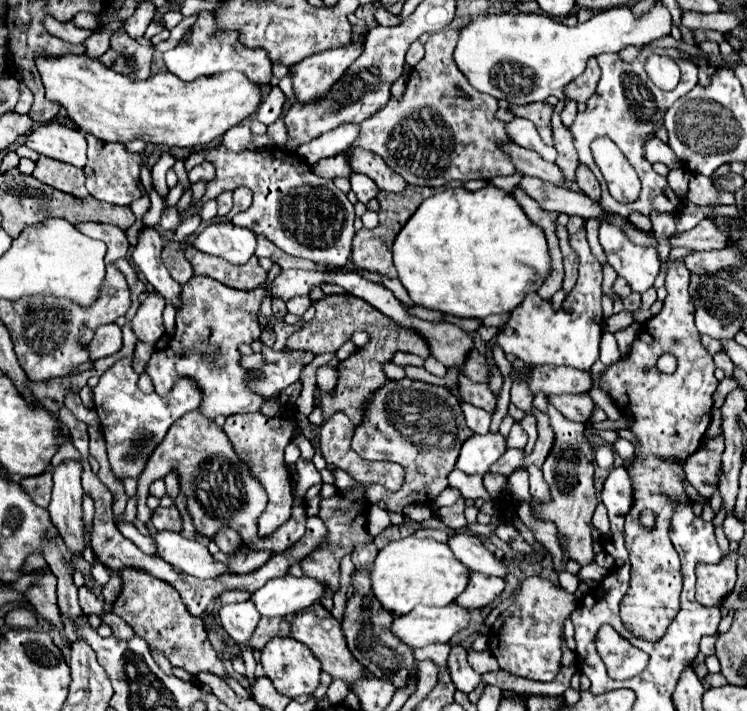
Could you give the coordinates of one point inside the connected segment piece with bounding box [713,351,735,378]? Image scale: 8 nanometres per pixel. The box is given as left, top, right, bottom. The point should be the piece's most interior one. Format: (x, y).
(721, 360)

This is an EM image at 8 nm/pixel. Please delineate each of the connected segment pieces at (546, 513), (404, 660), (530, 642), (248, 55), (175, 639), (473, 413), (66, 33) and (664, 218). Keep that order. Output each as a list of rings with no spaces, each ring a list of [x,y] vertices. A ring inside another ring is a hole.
[[[548,406],[548,418],[554,432],[552,450],[542,466],[544,480],[550,488],[550,502],[540,502],[532,498],[532,516],[542,522],[552,522],[558,528],[560,548],[566,552],[568,560],[578,562],[580,566],[594,562],[592,552],[592,514],[598,504],[594,488],[594,448],[590,446],[584,430],[584,424],[570,422],[560,416],[556,408]]]
[[[356,570],[352,574],[352,584],[354,584],[354,594],[346,606],[344,622],[342,622],[342,632],[346,636],[348,650],[374,676],[392,678],[396,686],[404,686],[408,672],[416,670],[416,664],[412,664],[412,650],[406,648],[406,644],[400,644],[400,640],[396,640],[396,636],[392,636],[392,632],[390,632],[392,614],[386,612],[384,608],[380,608],[380,602],[376,600],[376,596],[372,596],[368,572]]]
[[[538,576],[526,578],[516,602],[504,610],[488,632],[488,646],[500,668],[522,678],[550,682],[560,672],[560,632],[568,614],[576,608],[576,598],[564,588]]]
[[[200,12],[196,24],[192,26],[192,38],[188,44],[178,44],[174,50],[164,52],[164,62],[172,74],[184,80],[194,80],[198,76],[212,76],[216,72],[236,70],[248,76],[259,87],[270,84],[272,78],[272,62],[268,60],[264,50],[248,50],[244,48],[234,32],[218,32],[214,24],[214,16],[210,12]]]
[[[122,570],[120,576],[124,580],[124,588],[120,596],[112,602],[112,612],[118,614],[128,626],[132,626],[136,636],[144,638],[152,646],[152,650],[168,656],[172,666],[184,668],[194,676],[200,672],[210,672],[220,678],[228,678],[224,660],[212,648],[202,618],[188,612],[180,594],[168,582],[152,578],[140,570]]]
[[[460,402],[460,408],[466,416],[466,424],[478,432],[478,434],[486,434],[488,432],[488,426],[490,426],[490,412],[486,410],[480,410],[468,402]]]
[[[46,16],[44,28],[46,28],[50,34],[54,34],[54,36],[58,36],[58,38],[72,44],[81,44],[92,34],[92,30],[76,28],[72,22],[58,22],[54,16]]]
[[[652,212],[650,214],[650,222],[652,222],[652,228],[656,230],[656,236],[660,238],[660,244],[662,244],[658,256],[660,256],[662,262],[666,262],[668,252],[670,252],[670,248],[668,248],[668,236],[672,236],[672,232],[676,232],[674,216],[662,214],[662,212]]]

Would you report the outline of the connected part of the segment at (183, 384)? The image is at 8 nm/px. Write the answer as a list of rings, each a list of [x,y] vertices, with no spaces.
[[[124,358],[110,366],[100,376],[96,388],[92,388],[96,404],[94,408],[100,418],[112,474],[120,482],[124,482],[126,478],[140,478],[140,474],[144,472],[144,464],[148,462],[156,446],[164,440],[168,428],[184,416],[184,406],[190,406],[190,412],[200,406],[200,388],[196,388],[192,380],[180,380],[180,384],[174,384],[172,396],[168,396],[168,400],[160,398],[156,392],[142,394],[136,382],[138,374],[132,370],[132,358]]]

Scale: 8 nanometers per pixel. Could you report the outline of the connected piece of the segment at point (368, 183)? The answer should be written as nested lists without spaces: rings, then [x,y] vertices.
[[[352,174],[350,184],[352,184],[352,190],[356,192],[358,200],[364,204],[370,202],[372,198],[376,198],[380,192],[380,188],[376,188],[376,182],[364,174]]]

